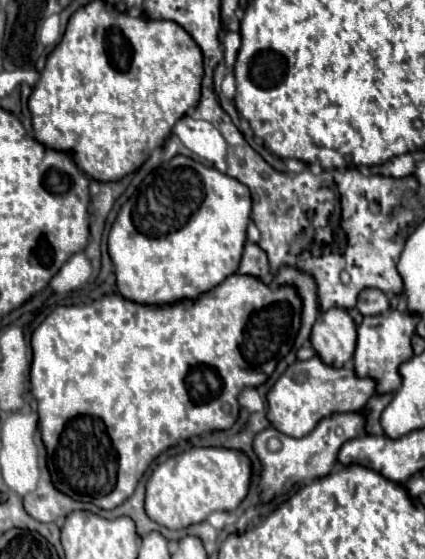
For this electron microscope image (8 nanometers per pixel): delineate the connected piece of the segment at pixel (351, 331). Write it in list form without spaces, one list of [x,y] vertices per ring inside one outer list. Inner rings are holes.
[[[329,309],[321,313],[311,329],[311,345],[325,365],[345,365],[355,349],[355,323],[345,309]]]

